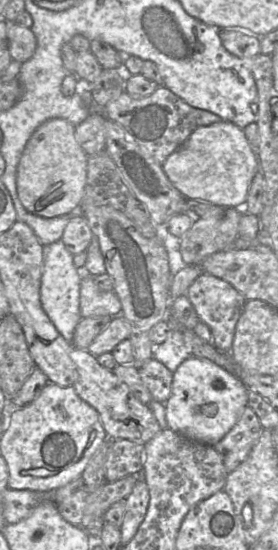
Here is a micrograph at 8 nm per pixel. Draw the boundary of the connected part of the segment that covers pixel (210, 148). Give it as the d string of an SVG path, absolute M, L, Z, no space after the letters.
M222 120L198 127L167 157L162 167L172 185L186 199L205 200L223 208L243 208L259 170L259 161L244 130L232 122Z

